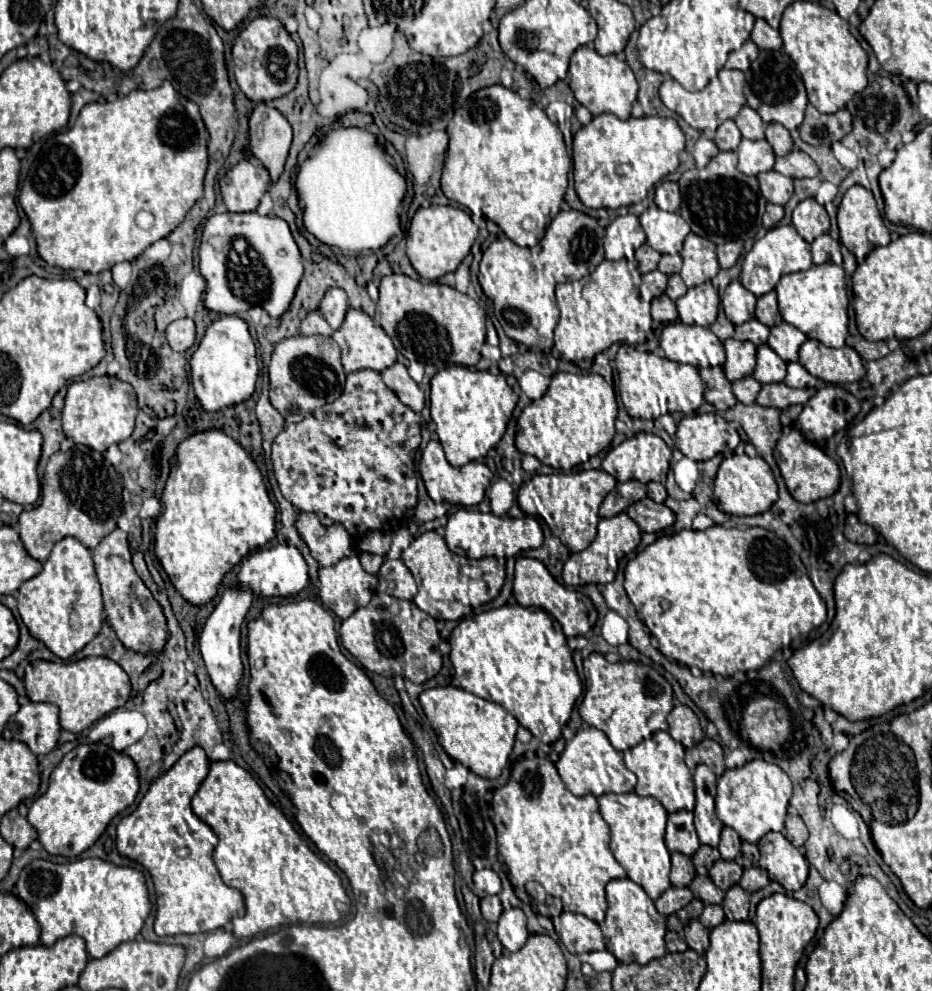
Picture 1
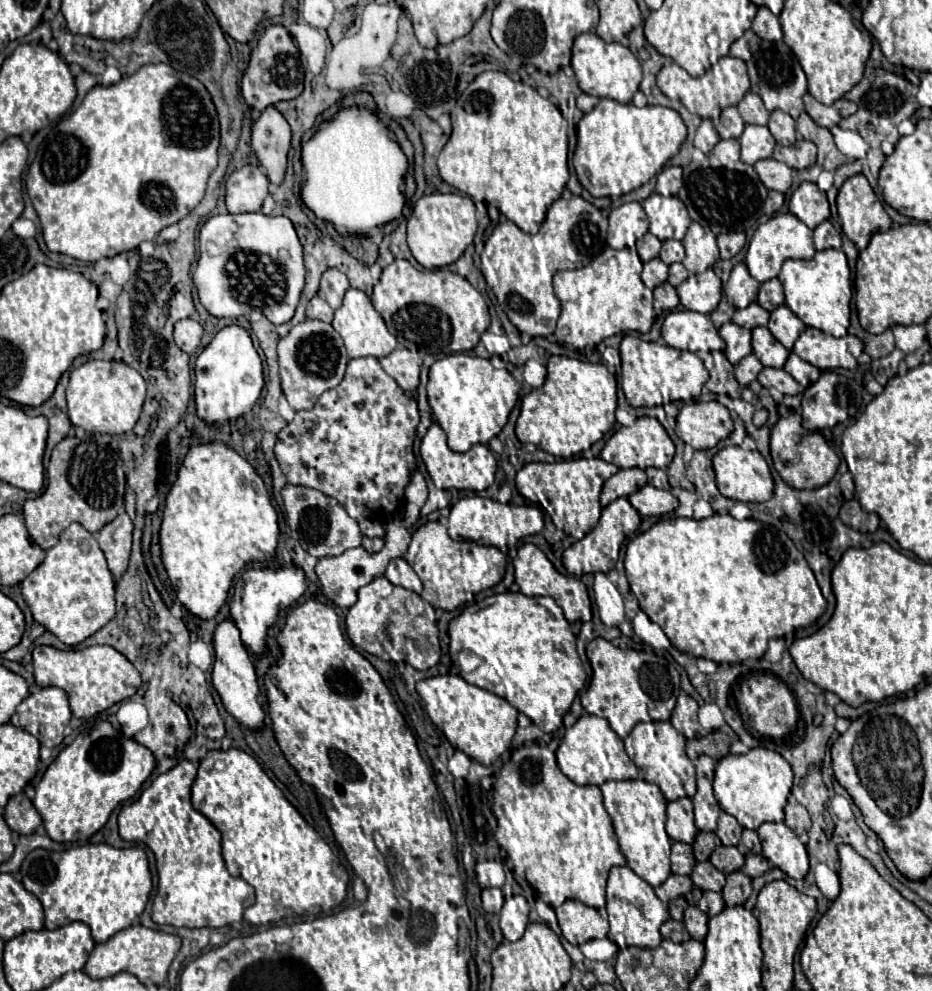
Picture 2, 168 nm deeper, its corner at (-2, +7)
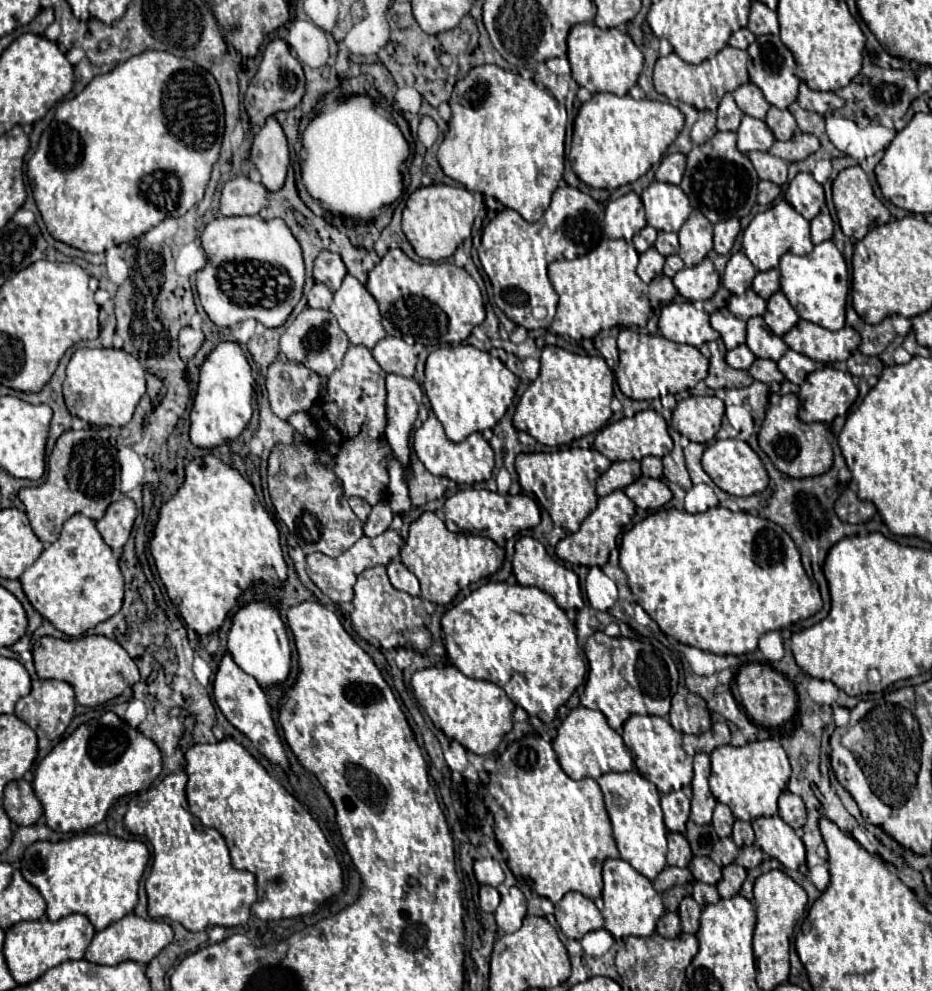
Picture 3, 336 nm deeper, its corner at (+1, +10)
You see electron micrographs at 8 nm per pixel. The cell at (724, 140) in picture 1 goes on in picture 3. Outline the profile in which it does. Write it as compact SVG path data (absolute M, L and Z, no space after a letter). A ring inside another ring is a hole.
M725 94L719 104L719 110L717 110L717 130L735 132L741 124L741 118L743 118L743 112L737 108L733 96Z

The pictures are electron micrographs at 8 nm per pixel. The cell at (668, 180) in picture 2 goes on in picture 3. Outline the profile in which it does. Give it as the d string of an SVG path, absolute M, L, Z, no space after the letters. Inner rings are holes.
M667 154L659 168L655 170L655 180L665 182L665 184L679 184L681 176L685 170L685 156L683 154Z

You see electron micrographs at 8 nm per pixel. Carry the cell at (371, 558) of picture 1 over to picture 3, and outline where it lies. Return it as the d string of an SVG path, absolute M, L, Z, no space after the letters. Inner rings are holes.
M379 502L377 506L373 506L373 510L363 526L365 536L375 538L375 536L383 534L391 526L391 520L393 520L393 512L389 508L389 502Z

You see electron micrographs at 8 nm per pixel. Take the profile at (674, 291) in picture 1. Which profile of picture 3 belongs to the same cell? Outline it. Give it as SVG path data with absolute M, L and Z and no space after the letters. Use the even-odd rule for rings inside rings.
M669 256L669 258L667 258L667 262L665 262L663 272L665 272L665 276L673 278L673 276L683 268L683 266L685 266L685 264L681 262L681 258L679 258L679 256Z

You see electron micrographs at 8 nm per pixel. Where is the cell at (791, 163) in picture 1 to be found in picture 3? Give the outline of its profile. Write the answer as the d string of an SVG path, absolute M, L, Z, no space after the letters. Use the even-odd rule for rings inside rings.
M797 132L787 142L775 140L773 146L771 146L771 150L769 150L769 154L779 156L785 162L799 162L799 160L805 160L807 156L811 156L813 152L817 152L817 148L819 148L819 140L813 134Z

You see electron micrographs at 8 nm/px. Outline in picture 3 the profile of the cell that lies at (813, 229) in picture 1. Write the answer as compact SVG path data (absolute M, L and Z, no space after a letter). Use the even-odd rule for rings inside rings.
M797 174L793 178L793 182L789 184L787 192L785 192L785 200L805 218L805 220L813 220L821 206L825 204L825 194L823 194L823 186L815 182L815 178L811 174Z

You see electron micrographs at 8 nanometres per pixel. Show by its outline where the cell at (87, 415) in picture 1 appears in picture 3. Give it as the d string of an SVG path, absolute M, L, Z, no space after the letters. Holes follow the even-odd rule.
M75 350L67 366L63 394L71 416L77 416L93 426L121 428L131 420L135 406L145 394L145 370L137 358L123 350Z

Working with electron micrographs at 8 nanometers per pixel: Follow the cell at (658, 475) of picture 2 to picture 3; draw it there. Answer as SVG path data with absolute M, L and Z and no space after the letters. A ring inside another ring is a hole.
M655 456L643 458L641 468L643 468L643 476L647 476L647 478L661 478L663 476L663 464Z

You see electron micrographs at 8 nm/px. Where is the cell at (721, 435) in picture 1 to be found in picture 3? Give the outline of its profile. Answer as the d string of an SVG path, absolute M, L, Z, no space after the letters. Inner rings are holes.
M689 396L675 406L671 426L691 442L707 444L719 432L723 416L725 404L717 396Z

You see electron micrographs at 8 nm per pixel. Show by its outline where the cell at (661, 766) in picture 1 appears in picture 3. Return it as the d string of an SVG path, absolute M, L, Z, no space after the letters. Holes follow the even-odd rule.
M635 714L625 722L623 740L633 754L637 770L649 782L653 782L659 788L659 792L663 792L663 794L681 790L683 786L689 786L693 780L693 758L687 756L687 752L683 750L681 738L683 738L683 734L677 732L669 724L669 720L665 720L661 716L649 716L649 714L637 716Z

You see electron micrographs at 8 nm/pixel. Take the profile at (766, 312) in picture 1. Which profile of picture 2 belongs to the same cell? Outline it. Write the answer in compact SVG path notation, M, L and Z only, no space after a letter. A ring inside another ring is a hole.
M770 279L764 281L760 285L760 293L758 293L758 303L766 309L766 311L774 311L776 307L780 307L784 303L784 291L782 291L782 283L778 279Z

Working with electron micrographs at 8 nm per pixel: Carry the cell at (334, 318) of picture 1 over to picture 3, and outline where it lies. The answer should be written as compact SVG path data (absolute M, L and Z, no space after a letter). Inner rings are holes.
M325 250L317 256L313 276L315 276L317 282L323 282L331 292L339 290L345 274L347 274L347 270L345 270L345 264L343 264L339 254L333 254L333 252Z

